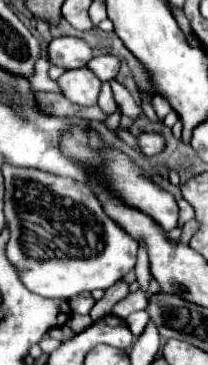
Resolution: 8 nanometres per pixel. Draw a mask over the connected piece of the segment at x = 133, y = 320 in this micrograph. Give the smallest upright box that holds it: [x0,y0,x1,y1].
[126,311,148,337]

